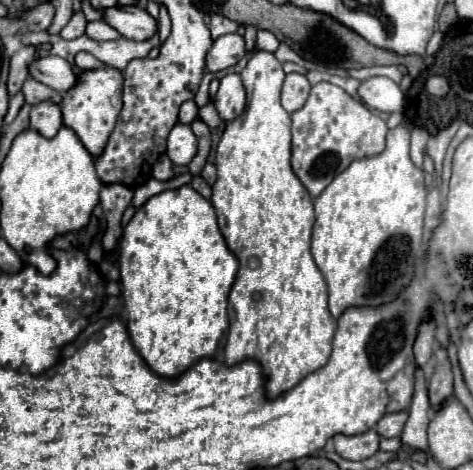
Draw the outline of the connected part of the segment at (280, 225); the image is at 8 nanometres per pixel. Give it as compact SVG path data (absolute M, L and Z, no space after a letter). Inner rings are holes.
M254 51L240 75L246 87L246 109L226 125L220 137L216 149L218 179L212 187L210 199L218 215L220 231L240 261L240 269L228 297L230 329L224 361L226 365L236 365L244 359L256 359L264 369L268 397L274 399L292 389L312 371L326 365L332 351L330 341L336 331L336 321L328 311L326 281L310 253L314 203L290 167L292 119L290 113L280 105L280 89L284 83L282 63L268 51Z

